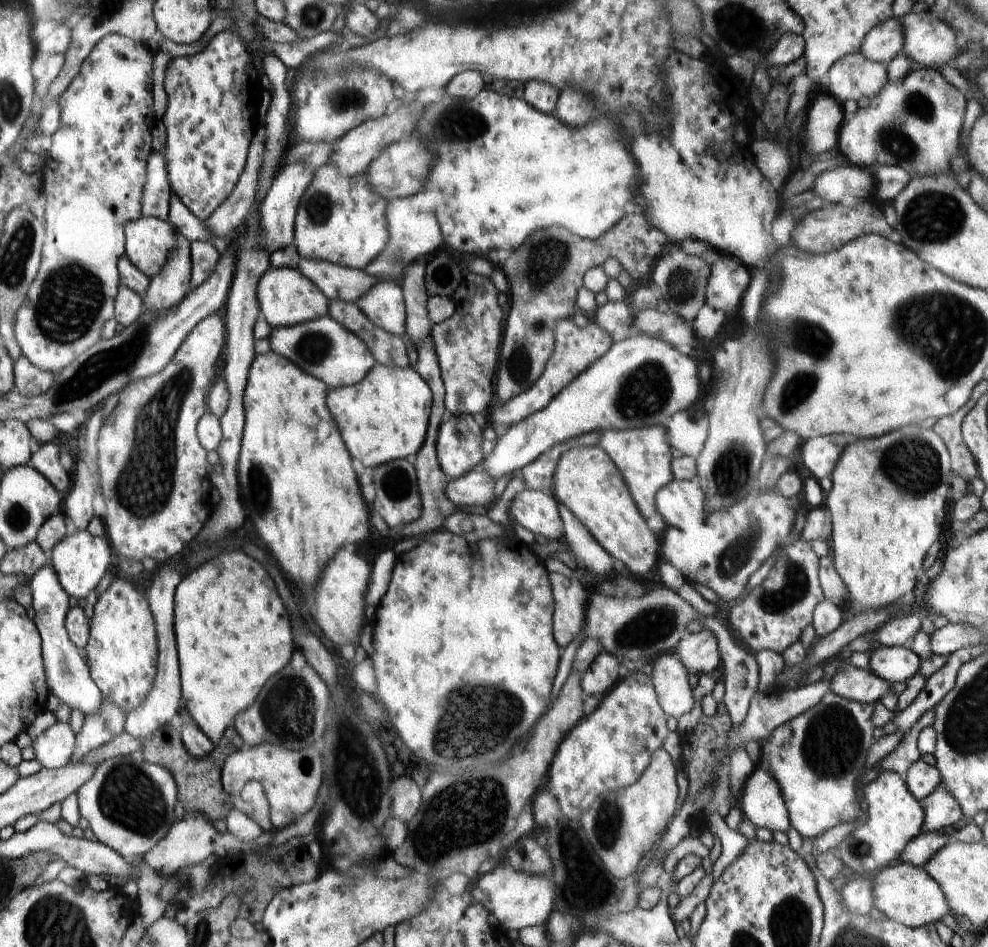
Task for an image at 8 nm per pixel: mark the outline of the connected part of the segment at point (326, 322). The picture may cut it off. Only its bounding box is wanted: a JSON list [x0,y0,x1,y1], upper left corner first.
[268,315,376,389]

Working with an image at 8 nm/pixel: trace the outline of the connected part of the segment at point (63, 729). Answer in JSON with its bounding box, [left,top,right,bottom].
[34,722,76,770]

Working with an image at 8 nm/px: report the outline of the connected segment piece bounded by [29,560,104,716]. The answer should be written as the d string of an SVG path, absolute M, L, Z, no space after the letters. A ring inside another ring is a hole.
M48 560L40 570L36 570L29 581L32 590L31 611L36 618L36 627L42 636L44 670L46 670L46 688L50 692L51 704L66 704L71 711L80 710L82 714L96 714L102 706L103 695L92 681L83 653L78 650L68 635L66 622L70 608L69 597L60 586L52 562Z

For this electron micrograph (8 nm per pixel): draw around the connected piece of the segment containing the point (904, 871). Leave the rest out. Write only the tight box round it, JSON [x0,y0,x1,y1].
[872,863,951,927]

